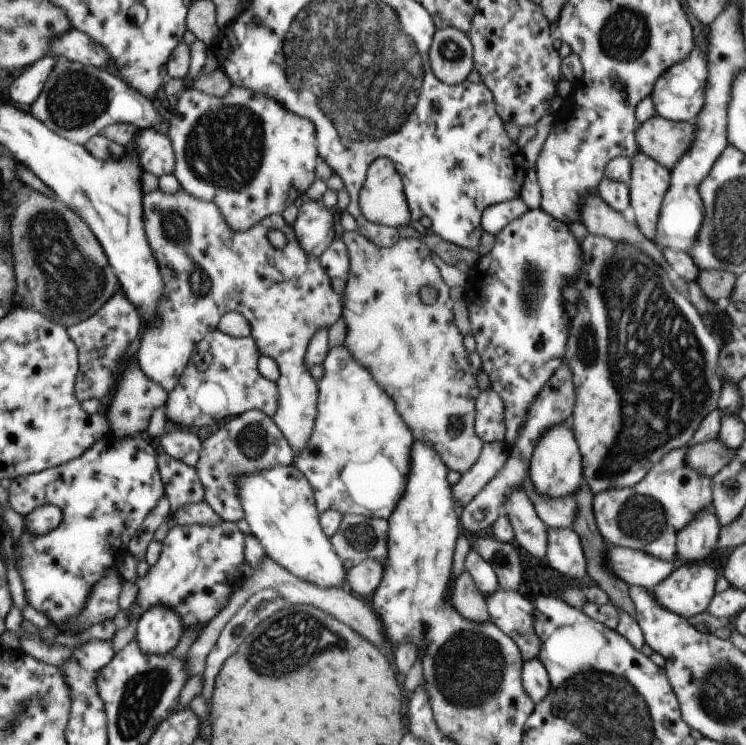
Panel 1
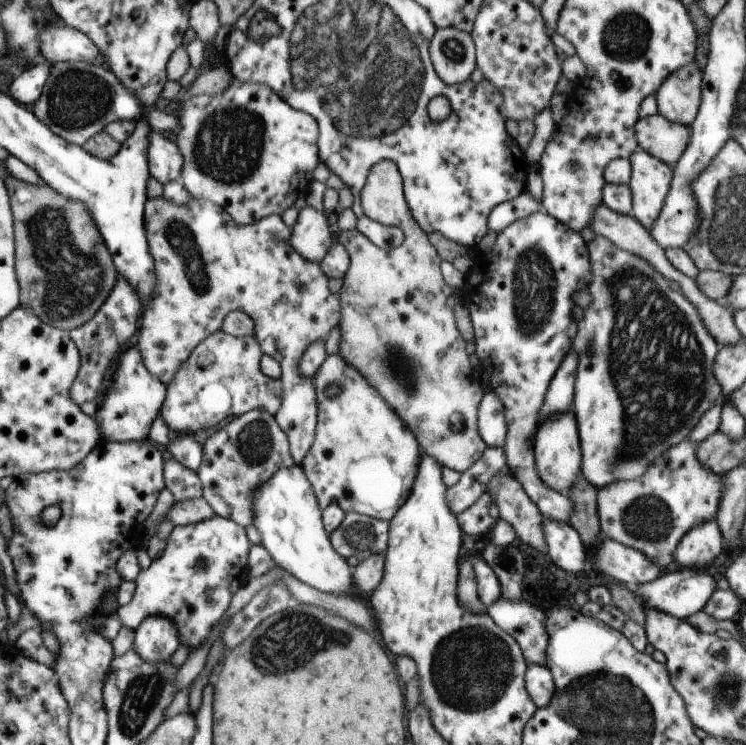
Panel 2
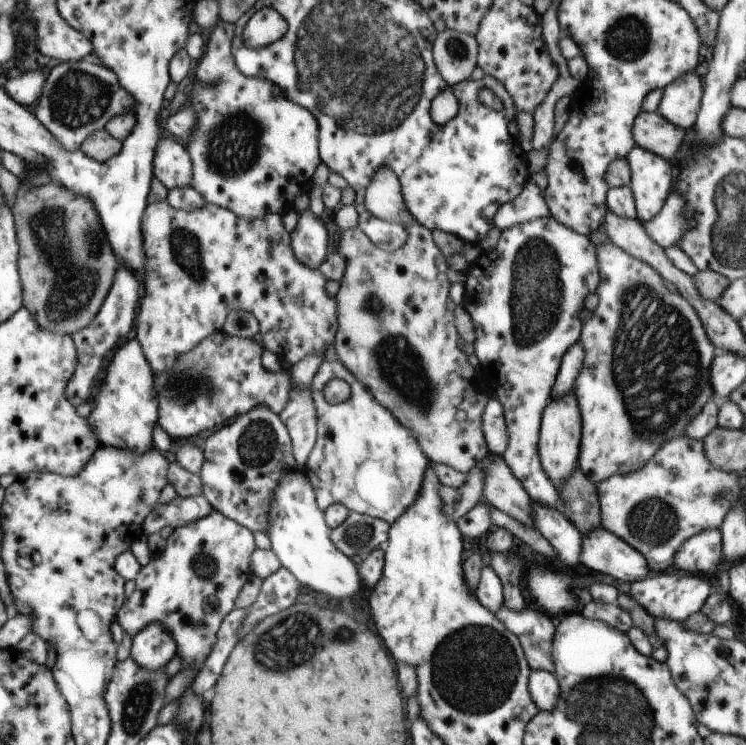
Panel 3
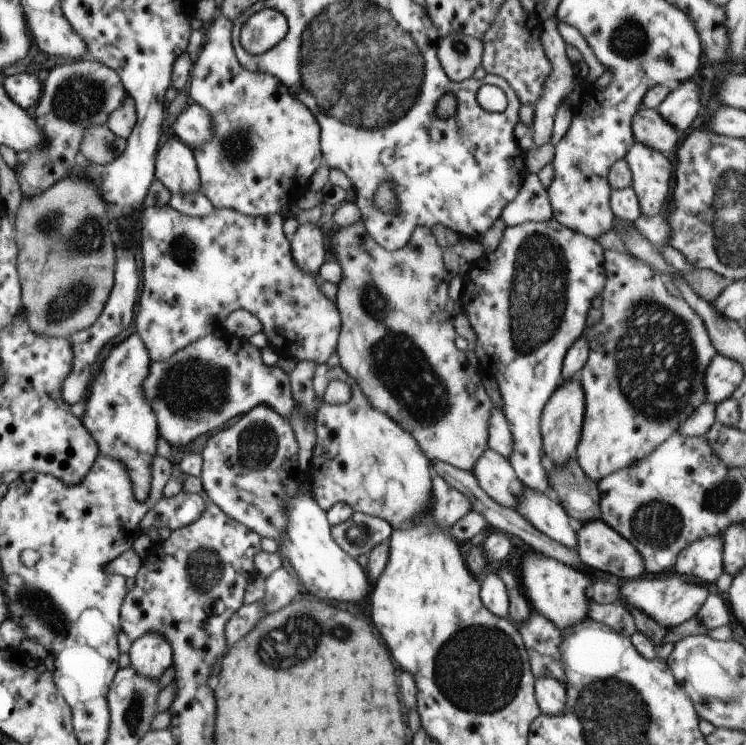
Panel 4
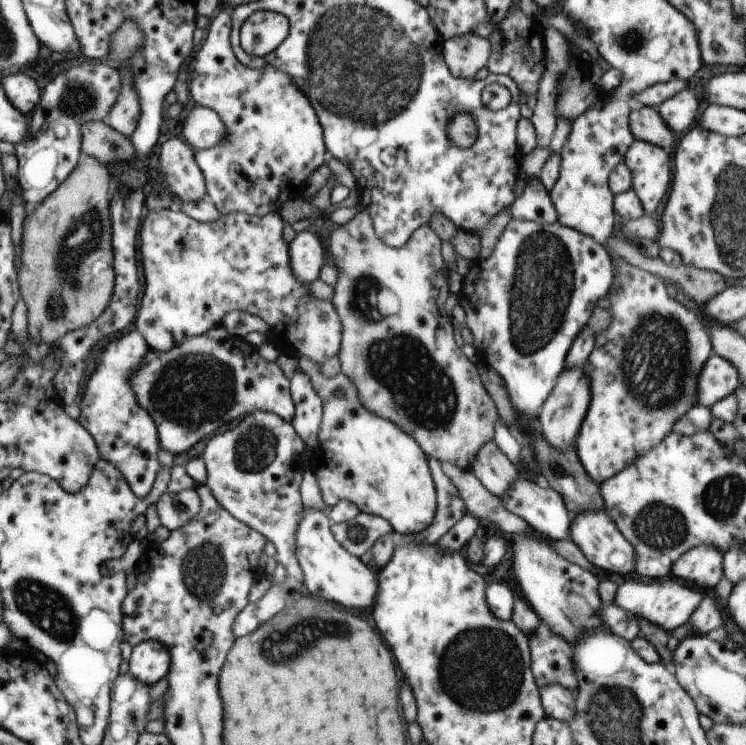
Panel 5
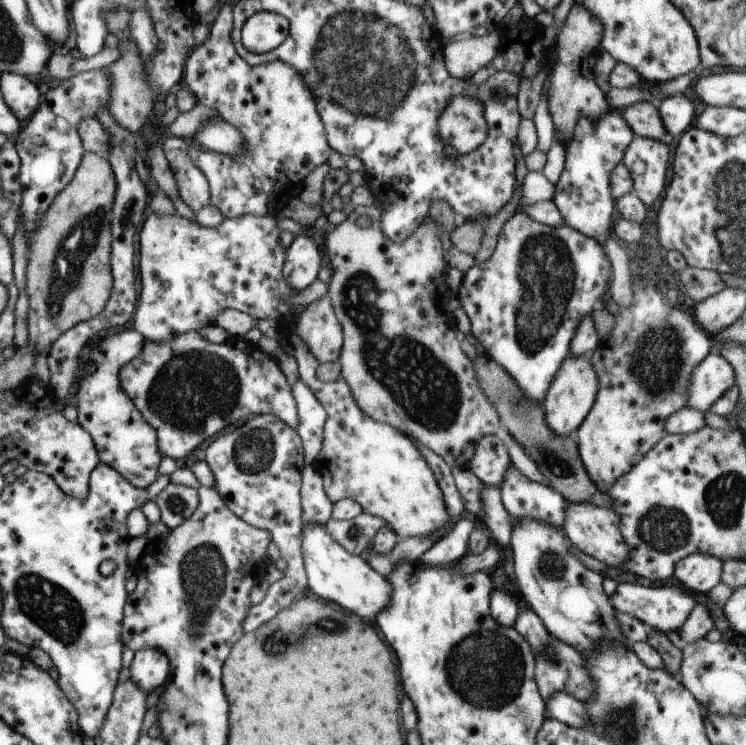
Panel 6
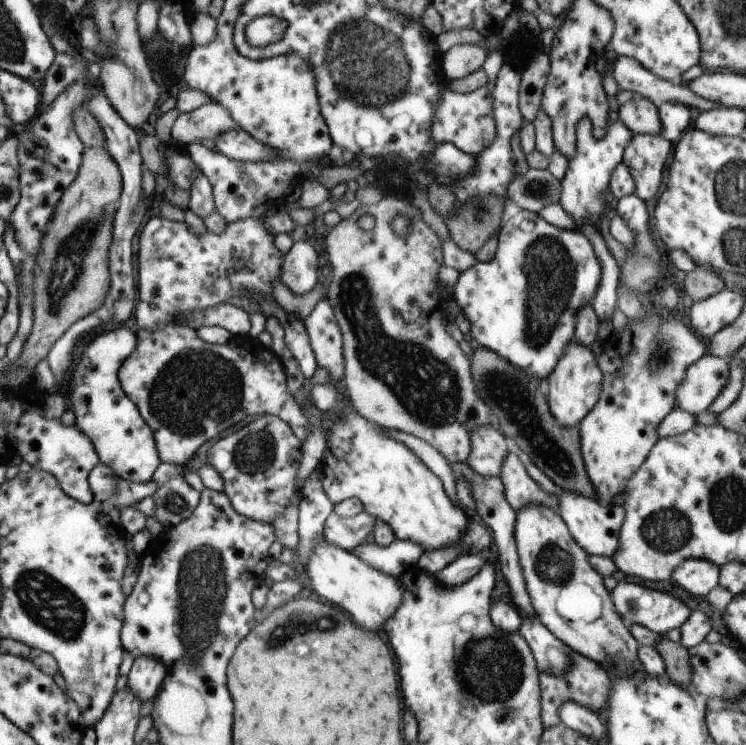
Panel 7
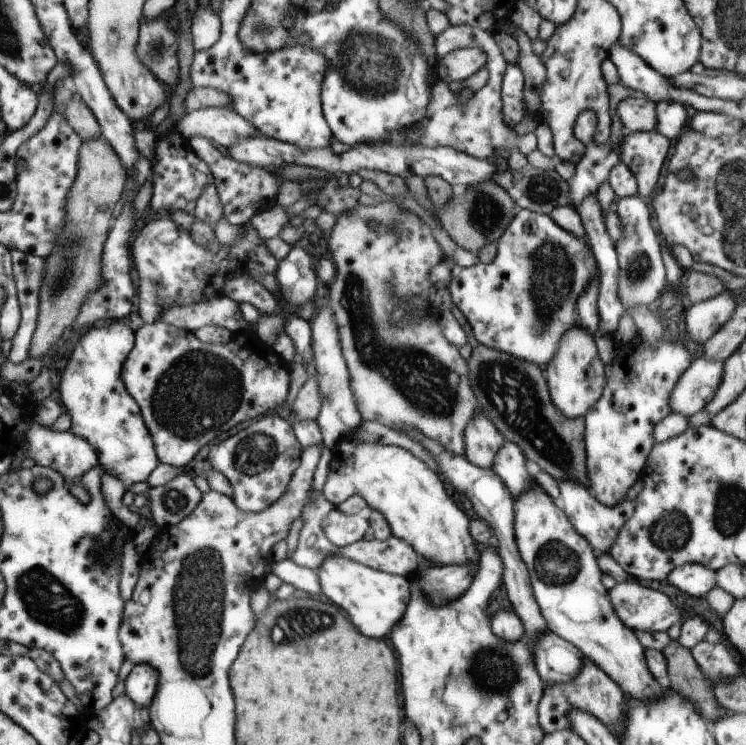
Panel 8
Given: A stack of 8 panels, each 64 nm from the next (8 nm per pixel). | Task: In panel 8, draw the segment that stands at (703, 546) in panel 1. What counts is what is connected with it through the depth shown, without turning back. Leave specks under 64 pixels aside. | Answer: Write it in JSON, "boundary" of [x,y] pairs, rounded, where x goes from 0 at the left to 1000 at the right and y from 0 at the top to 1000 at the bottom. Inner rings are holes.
{"boundary":[[[918,756],[902,762],[891,781],[912,792],[918,800],[944,801],[958,788],[958,769],[934,756]]]}

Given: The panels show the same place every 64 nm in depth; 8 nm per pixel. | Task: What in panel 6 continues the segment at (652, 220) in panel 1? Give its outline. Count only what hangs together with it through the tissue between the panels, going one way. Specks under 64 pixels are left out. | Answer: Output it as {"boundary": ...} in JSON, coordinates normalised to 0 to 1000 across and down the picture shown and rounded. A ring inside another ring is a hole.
{"boundary":[[[850,183],[835,203],[832,217],[843,230],[847,255],[866,277],[886,264],[891,252],[894,191]]]}

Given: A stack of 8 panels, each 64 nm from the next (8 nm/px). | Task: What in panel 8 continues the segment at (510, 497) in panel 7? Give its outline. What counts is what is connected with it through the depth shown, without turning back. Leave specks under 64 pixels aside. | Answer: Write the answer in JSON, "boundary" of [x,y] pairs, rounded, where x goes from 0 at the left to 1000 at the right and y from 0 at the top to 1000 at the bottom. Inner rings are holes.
{"boundary":[[[677,591],[661,613],[657,630],[673,642],[685,668],[710,651],[704,619],[698,603],[689,593]]]}

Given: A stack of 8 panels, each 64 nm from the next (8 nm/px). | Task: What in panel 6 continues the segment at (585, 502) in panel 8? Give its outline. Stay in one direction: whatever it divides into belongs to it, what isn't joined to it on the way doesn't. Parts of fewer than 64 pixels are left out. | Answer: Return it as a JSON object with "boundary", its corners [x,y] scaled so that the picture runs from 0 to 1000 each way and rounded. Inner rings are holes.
{"boundary":[[[756,671],[753,713],[777,742],[794,746],[814,760],[828,761],[842,745],[842,736],[830,714],[830,691],[816,681]]]}

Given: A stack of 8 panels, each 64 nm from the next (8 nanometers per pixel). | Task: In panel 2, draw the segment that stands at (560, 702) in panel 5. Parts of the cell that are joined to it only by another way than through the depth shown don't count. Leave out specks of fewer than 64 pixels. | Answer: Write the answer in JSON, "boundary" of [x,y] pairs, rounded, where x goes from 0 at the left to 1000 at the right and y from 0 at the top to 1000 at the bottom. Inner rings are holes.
{"boundary":[[[706,893],[702,905],[702,922],[718,950],[736,945],[744,926],[737,899],[728,893]]]}

